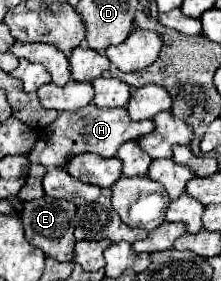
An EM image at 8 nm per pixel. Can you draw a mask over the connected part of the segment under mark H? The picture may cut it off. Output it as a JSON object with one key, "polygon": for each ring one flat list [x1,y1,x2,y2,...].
{"polygon":[[95,103,71,113,59,113,57,121,41,131,37,145,29,153,31,163,41,163,45,167,61,167,69,155,75,153,95,153,101,157,115,157,119,145,125,141,139,139,155,129,153,121,133,121,127,115,127,109,99,109]]}

